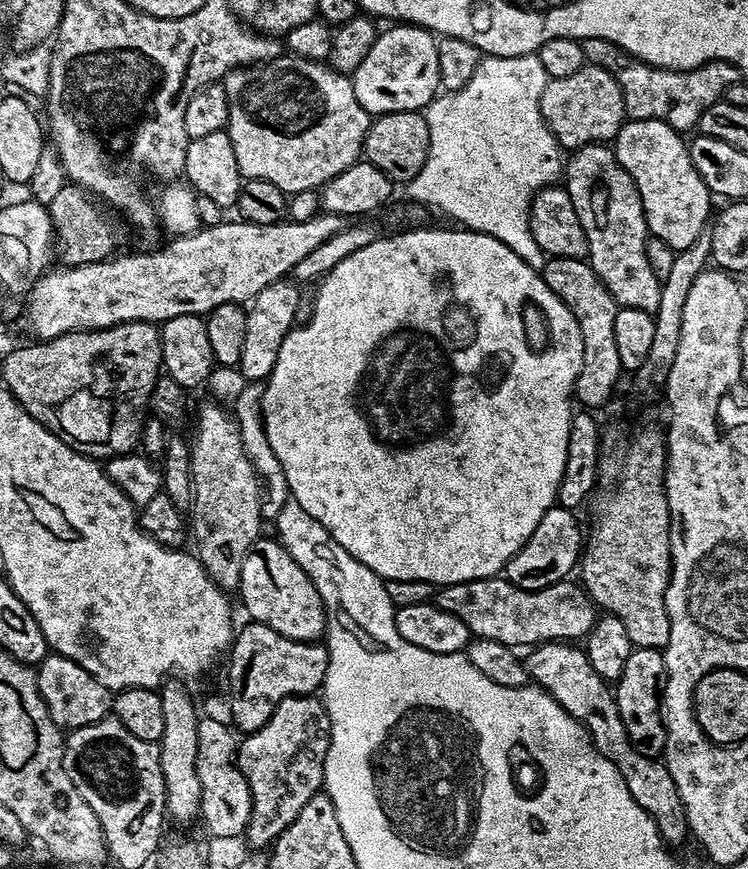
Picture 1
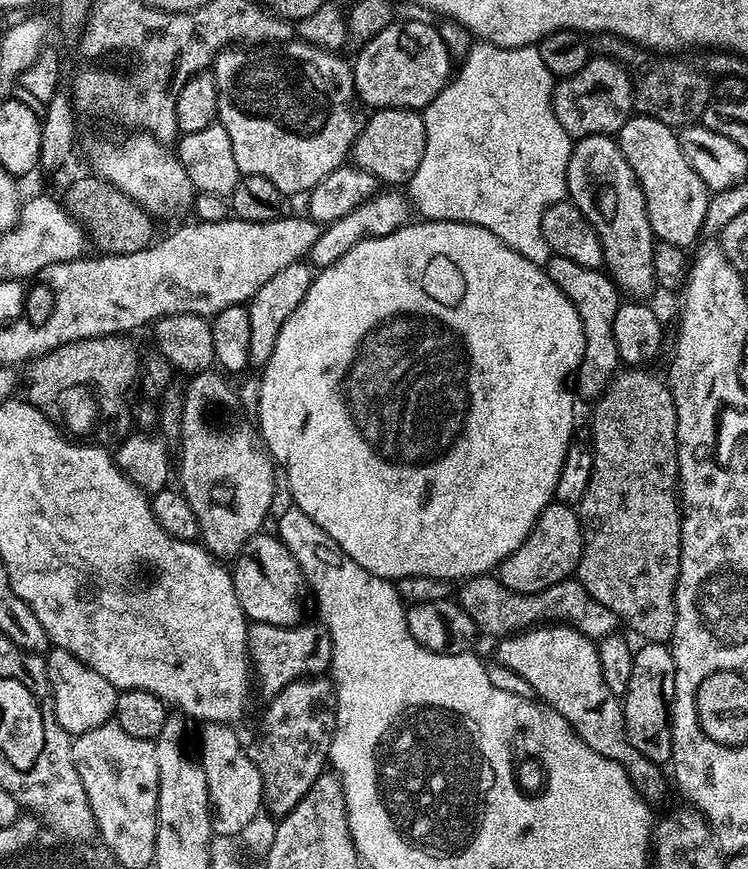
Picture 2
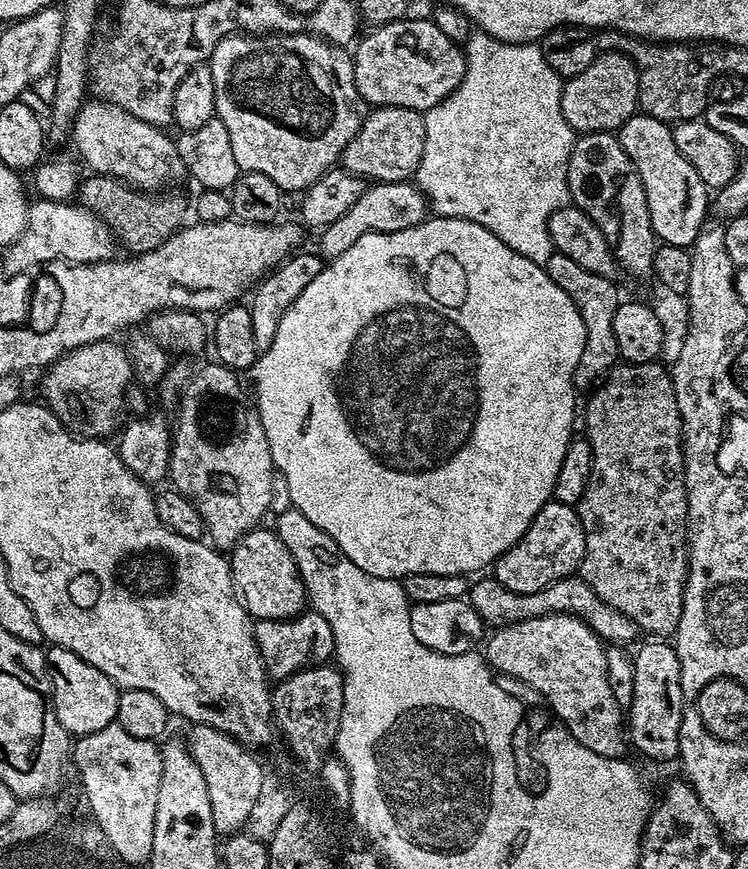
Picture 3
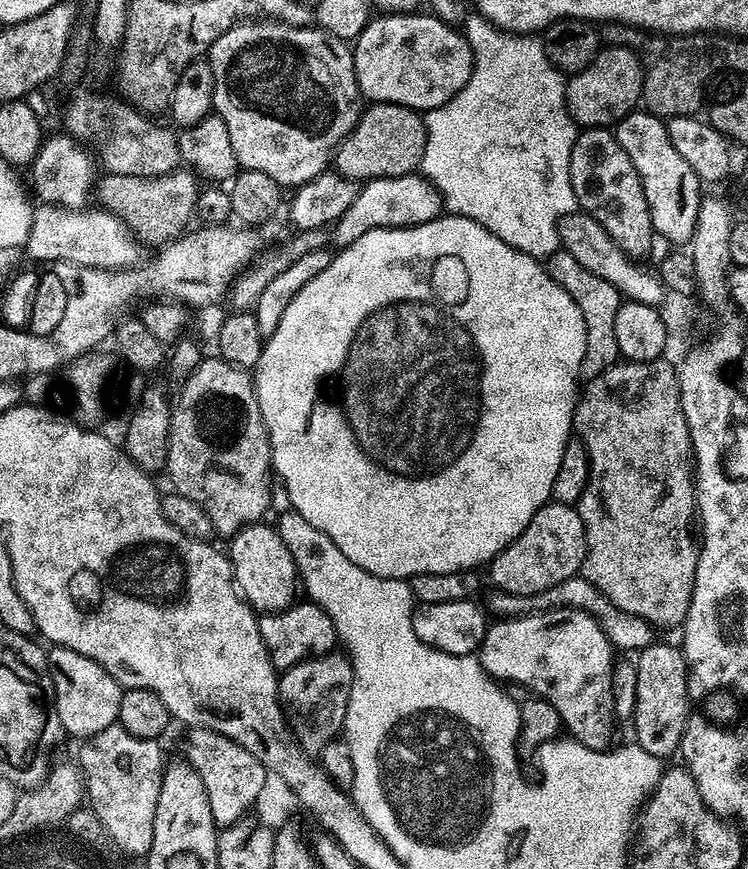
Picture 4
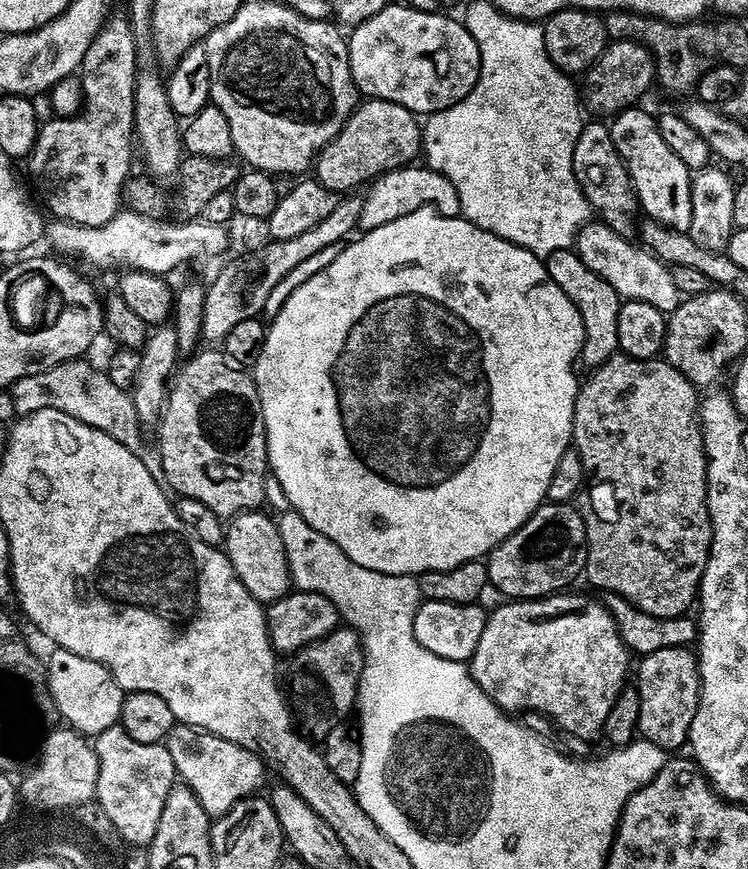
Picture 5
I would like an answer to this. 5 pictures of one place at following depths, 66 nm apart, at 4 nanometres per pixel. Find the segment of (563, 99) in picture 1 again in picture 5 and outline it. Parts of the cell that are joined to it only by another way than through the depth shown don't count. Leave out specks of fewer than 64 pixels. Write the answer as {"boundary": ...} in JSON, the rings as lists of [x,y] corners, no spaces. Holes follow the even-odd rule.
{"boundary":[[[613,40],[604,49],[596,63],[583,73],[584,88],[582,84],[582,104],[585,109],[592,112],[601,112],[611,117],[613,114],[623,112],[625,108],[633,107],[636,100],[648,87],[653,87],[656,79],[656,57],[646,46],[633,40]]]}

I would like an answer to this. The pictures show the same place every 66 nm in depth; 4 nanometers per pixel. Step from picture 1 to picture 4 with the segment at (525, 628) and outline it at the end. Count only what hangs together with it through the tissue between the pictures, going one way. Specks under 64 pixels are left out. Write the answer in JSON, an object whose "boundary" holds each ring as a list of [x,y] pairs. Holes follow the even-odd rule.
{"boundary":[[[579,574],[566,578],[566,582],[558,582],[558,586],[540,592],[536,596],[515,596],[502,591],[497,591],[495,595],[492,608],[497,612],[495,615],[500,618],[523,616],[530,612],[543,612],[550,608],[581,608],[599,621],[613,649],[620,651],[621,648],[624,651],[621,653],[624,654],[638,654],[644,648],[649,648],[657,639],[657,629],[650,622],[646,622],[646,618],[638,618],[638,614],[630,614],[614,606],[614,602],[610,602],[610,598],[606,598],[606,594],[602,594],[602,590],[594,586],[594,582],[590,582],[585,576]]]}

